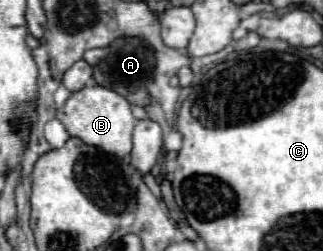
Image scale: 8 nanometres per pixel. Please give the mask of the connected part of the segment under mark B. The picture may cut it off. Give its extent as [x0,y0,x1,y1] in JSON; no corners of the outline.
[56,84,136,158]

